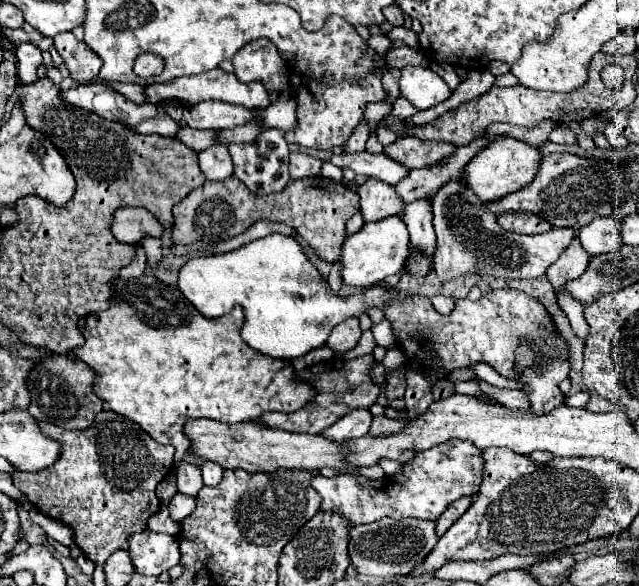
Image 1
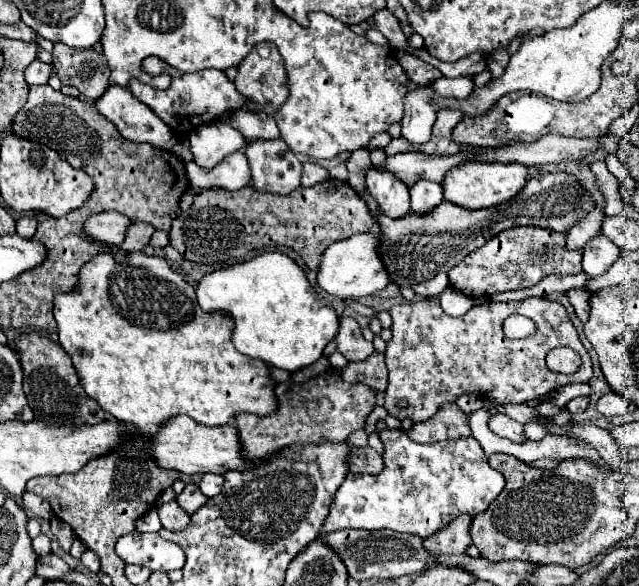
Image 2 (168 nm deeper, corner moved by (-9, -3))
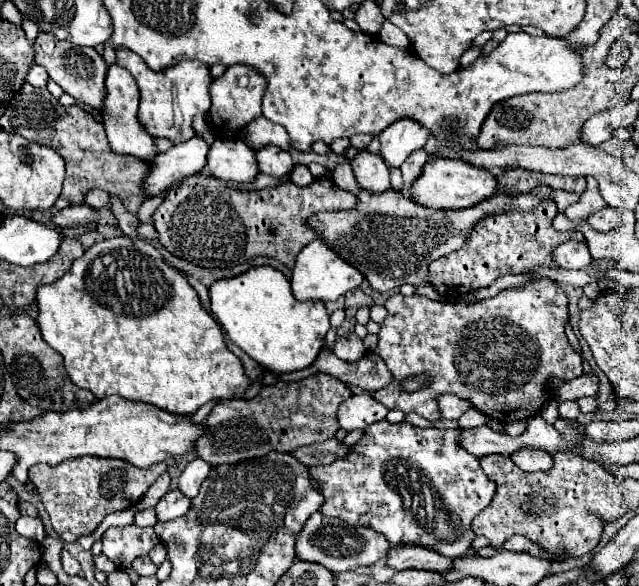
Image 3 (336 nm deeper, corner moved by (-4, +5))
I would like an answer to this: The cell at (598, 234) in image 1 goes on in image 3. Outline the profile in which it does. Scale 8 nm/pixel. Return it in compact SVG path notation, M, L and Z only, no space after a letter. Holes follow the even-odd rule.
M568 241L568 243L562 243L556 247L554 261L562 269L584 269L592 263L592 257L590 257L588 245L584 241L582 243Z

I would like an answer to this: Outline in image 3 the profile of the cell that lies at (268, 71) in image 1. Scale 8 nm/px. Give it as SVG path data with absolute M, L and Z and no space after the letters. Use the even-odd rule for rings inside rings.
M244 63L228 67L224 71L224 75L214 79L214 83L210 87L210 95L212 95L210 117L212 117L214 129L220 135L230 137L238 129L248 125L248 121L254 121L256 117L260 117L264 91L266 91L266 79L264 79L264 75L260 75L260 71L256 71L256 67L244 67Z

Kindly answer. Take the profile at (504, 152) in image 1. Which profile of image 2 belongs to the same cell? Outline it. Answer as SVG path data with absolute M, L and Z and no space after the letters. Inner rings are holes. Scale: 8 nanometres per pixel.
M473 161L447 171L447 175L441 181L441 187L443 187L445 201L465 209L485 209L485 207L495 207L499 203L509 201L523 189L525 183L527 183L527 167L521 163Z

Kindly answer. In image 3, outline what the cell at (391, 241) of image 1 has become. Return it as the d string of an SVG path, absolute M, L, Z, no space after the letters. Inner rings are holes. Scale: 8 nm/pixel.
M314 239L296 257L296 265L292 269L290 281L292 281L294 297L300 301L306 301L306 299L336 301L344 293L354 291L364 281L364 275L360 275L360 271L356 271L356 267L352 267L348 261L340 259L340 255L336 255L332 247L328 247L328 243L324 243L322 239Z

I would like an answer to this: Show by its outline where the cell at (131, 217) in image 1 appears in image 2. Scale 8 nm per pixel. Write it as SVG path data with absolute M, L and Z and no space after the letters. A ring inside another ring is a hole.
M109 211L109 213L91 215L85 221L83 231L89 237L103 241L107 245L121 245L121 239L125 239L125 231L127 231L129 223L131 221L125 215L117 215L115 211Z

